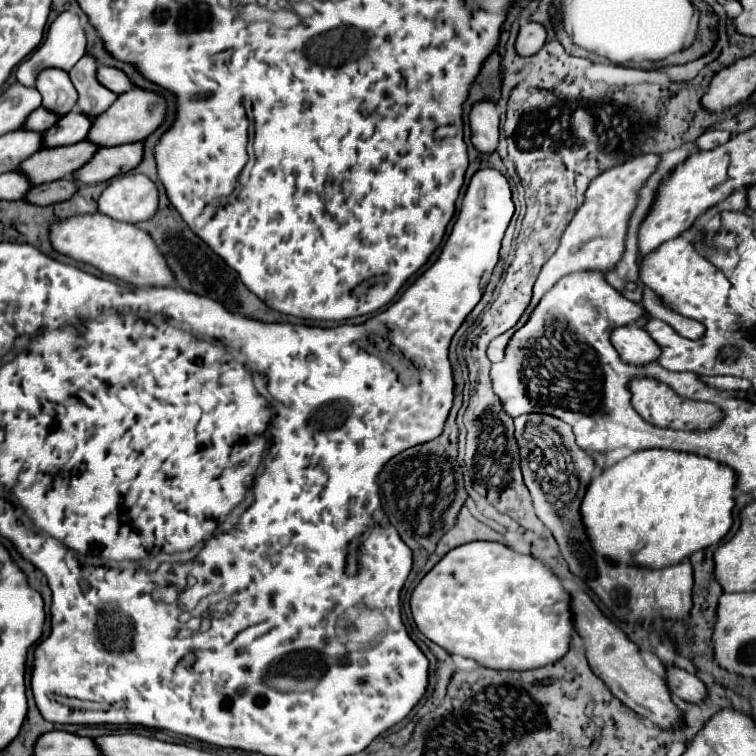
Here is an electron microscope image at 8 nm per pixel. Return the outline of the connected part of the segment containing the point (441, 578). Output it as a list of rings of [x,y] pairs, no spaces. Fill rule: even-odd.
[[[471,542],[471,544],[463,544],[451,552],[447,552],[443,556],[443,560],[439,564],[435,564],[435,568],[417,584],[417,588],[411,594],[411,612],[413,612],[413,620],[417,624],[417,628],[435,644],[439,644],[441,648],[445,648],[449,654],[459,654],[465,658],[473,658],[479,664],[487,666],[487,668],[495,668],[495,670],[531,670],[531,668],[541,668],[547,664],[555,664],[559,662],[559,658],[563,658],[569,652],[571,642],[577,638],[575,632],[575,614],[571,614],[571,594],[563,588],[561,578],[549,568],[545,566],[541,560],[533,558],[531,554],[521,554],[511,550],[509,546],[501,544],[501,542]]]

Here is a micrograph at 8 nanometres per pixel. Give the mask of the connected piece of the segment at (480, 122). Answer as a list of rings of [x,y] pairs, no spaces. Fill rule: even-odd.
[[[477,102],[469,114],[471,120],[471,142],[483,152],[491,154],[499,144],[499,112],[493,102]]]

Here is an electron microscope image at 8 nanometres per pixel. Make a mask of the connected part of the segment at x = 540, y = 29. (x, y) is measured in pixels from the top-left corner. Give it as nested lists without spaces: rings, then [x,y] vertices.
[[[525,22],[519,28],[519,36],[515,42],[515,50],[521,56],[531,56],[541,50],[547,40],[547,28],[539,22]]]

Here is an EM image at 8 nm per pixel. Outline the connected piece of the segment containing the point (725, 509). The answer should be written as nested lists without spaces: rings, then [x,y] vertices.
[[[645,448],[593,478],[581,504],[581,516],[591,544],[601,556],[621,564],[663,568],[689,558],[695,550],[717,544],[729,532],[733,524],[731,510],[735,506],[735,488],[737,474],[727,464],[691,452]]]

